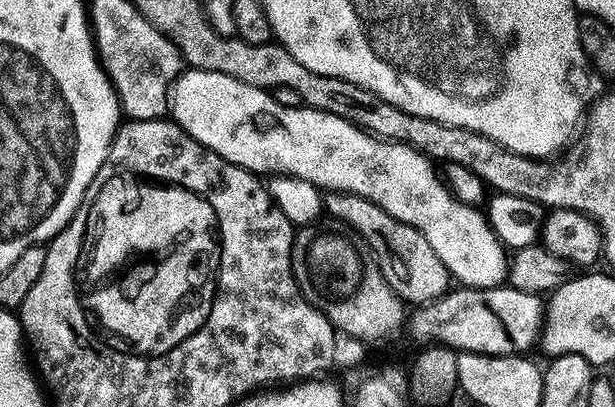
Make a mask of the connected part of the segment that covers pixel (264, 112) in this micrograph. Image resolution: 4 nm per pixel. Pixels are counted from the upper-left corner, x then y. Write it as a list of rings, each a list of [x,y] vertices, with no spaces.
[[[191,69],[184,72],[174,86],[170,112],[175,124],[180,125],[194,141],[237,167],[256,175],[271,173],[296,177],[305,183],[313,183],[320,191],[327,193],[360,196],[381,207],[393,219],[419,229],[421,235],[429,239],[429,247],[433,247],[441,263],[445,263],[448,273],[460,286],[468,289],[497,289],[506,282],[503,280],[507,277],[508,250],[480,210],[478,213],[473,206],[458,201],[451,194],[450,187],[439,178],[435,170],[435,161],[413,146],[384,140],[337,115],[322,113],[310,107],[290,109],[271,97],[274,96],[268,90],[249,87],[249,83],[241,83],[229,75]]]

